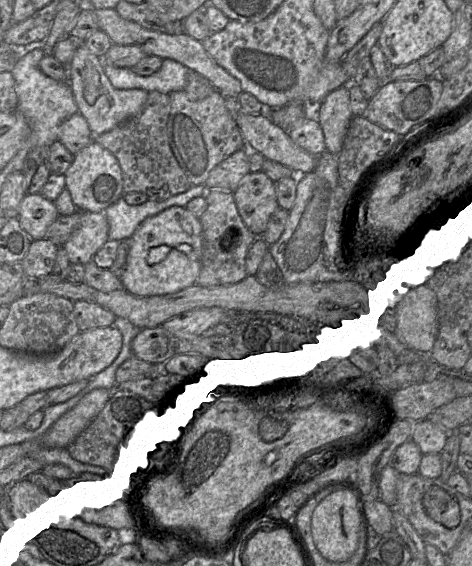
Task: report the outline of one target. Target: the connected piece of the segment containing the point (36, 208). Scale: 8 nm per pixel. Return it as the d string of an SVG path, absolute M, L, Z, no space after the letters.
M26 194L19 207L19 222L31 240L45 238L48 227L59 216L54 202L41 194Z

